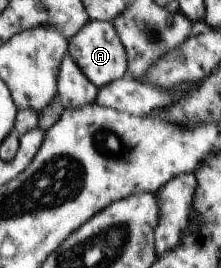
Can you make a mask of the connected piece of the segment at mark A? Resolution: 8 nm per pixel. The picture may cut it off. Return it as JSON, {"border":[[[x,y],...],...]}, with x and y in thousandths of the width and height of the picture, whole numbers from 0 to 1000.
{"border":[[[394,75],[335,134],[308,146],[299,190],[357,246],[367,272],[434,325],[452,328],[552,287],[575,257],[570,198],[502,82]]]}

